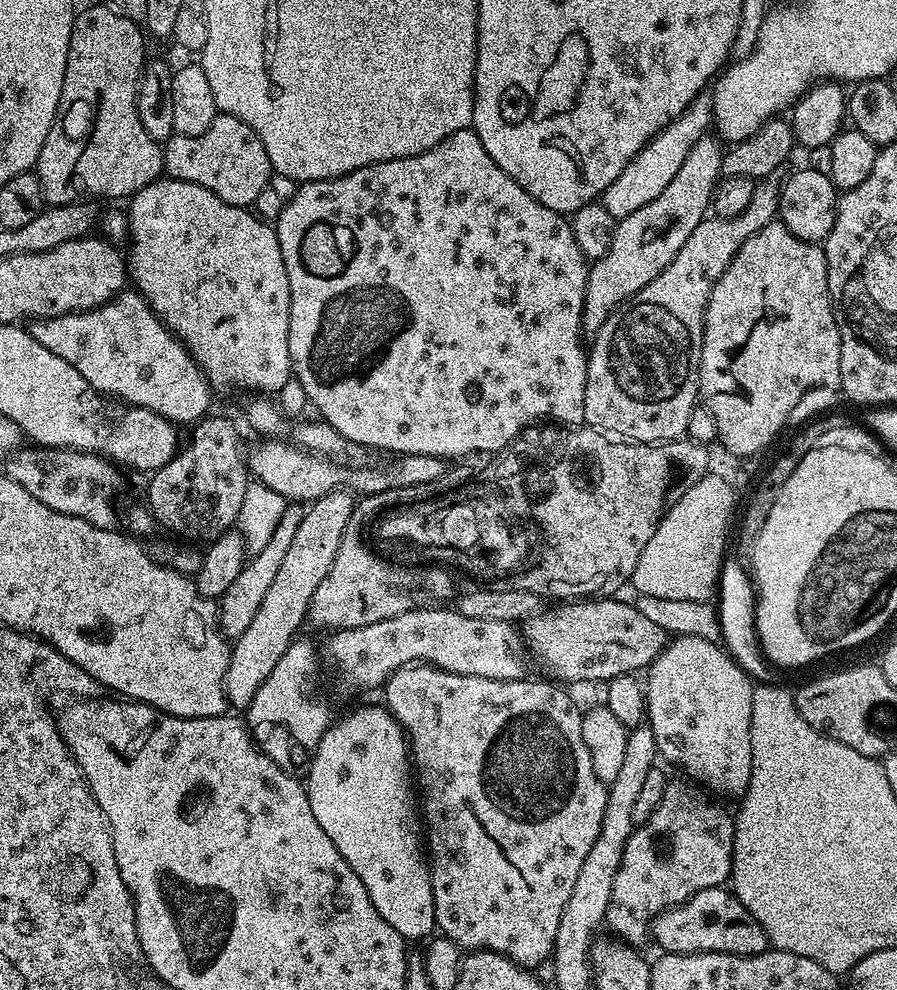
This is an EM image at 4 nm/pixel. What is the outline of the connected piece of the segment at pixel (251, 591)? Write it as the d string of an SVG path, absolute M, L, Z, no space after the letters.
M292 502L285 507L282 519L274 530L274 538L270 538L270 542L265 548L261 552L255 553L250 562L245 563L242 574L238 574L238 578L234 578L230 590L226 590L226 594L220 597L218 615L220 630L225 636L229 638L240 636L242 630L246 630L246 626L250 626L254 614L258 614L258 606L262 606L262 598L266 598L268 589L274 582L274 577L282 567L282 558L285 557L286 550L290 550L290 542L293 541L294 534L297 533L298 526L302 523L304 509L305 505L300 502Z

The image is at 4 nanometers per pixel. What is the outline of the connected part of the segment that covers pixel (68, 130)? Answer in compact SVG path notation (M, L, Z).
M107 3L92 4L77 11L66 54L60 110L50 134L46 134L46 142L42 142L34 169L49 205L74 204L85 198L96 198L92 196L105 196L108 200L120 200L123 196L131 198L138 190L161 179L164 149L157 140L150 138L150 134L146 134L146 126L142 126L142 118L138 118L136 105L136 91L146 63L143 35L145 33L137 21L123 16L115 8L108 7Z

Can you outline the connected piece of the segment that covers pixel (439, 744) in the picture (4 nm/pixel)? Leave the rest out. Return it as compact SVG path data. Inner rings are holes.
M413 664L402 670L398 670L382 685L384 692L383 703L389 712L396 717L408 737L410 745L410 759L414 765L414 780L418 785L419 795L422 797L422 820L428 823L428 836L426 835L426 848L430 853L430 867L432 869L432 889L434 890L434 906L436 907L436 926L437 929L448 939L453 940L464 950L483 950L485 952L500 952L508 959L519 964L520 967L529 970L539 969L539 964L549 959L552 949L556 946L556 935L558 934L558 922L562 922L562 910L570 899L570 890L574 890L574 882L578 879L578 874L582 871L582 864L586 862L586 856L594 846L598 834L602 830L602 822L606 814L606 802L608 801L608 784L596 777L594 762L590 758L590 750L586 750L586 738L582 738L582 708L579 708L566 693L563 692L561 685L556 682L547 684L544 680L491 680L490 678L474 678L473 676L463 676L447 672L441 668L434 668L430 664Z

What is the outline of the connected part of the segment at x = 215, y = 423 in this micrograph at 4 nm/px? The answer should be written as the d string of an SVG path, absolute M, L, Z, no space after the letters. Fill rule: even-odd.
M212 414L199 421L191 432L192 441L185 443L166 466L151 473L146 504L161 529L169 528L188 542L211 542L235 525L250 473L245 449L240 449L240 436L230 421Z

